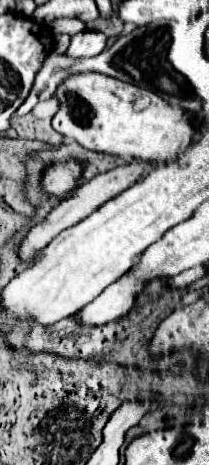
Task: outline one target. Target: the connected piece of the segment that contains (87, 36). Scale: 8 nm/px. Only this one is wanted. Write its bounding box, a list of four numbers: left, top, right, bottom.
[66,30,106,58]

